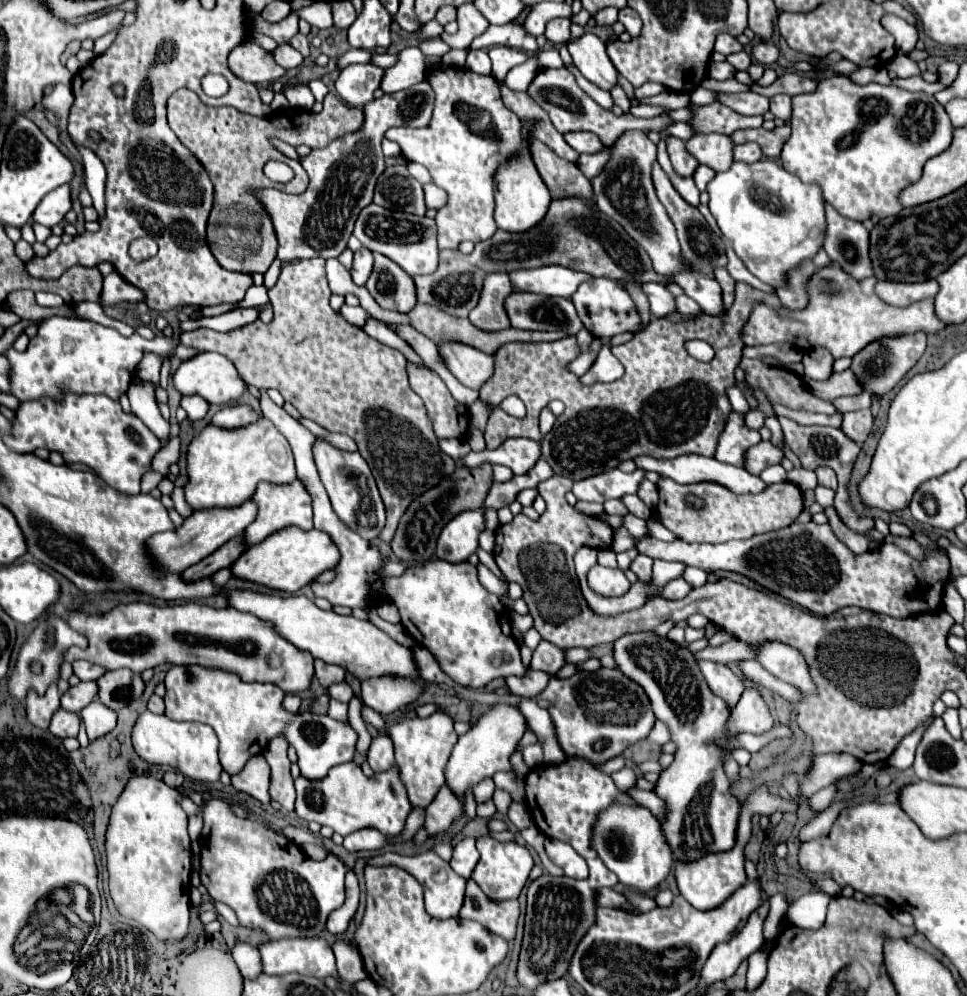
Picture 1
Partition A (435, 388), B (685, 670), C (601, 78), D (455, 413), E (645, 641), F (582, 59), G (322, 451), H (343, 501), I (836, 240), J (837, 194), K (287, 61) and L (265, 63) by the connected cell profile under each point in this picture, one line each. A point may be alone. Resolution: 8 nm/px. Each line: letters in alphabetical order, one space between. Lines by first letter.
A D
B E
C F
G H
I
J
K
L

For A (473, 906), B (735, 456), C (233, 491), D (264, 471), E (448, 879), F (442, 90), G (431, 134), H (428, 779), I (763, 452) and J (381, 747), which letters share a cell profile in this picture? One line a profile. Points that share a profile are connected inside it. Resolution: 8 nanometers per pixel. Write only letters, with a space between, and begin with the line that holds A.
A
B
C D
E
F G
H
I
J

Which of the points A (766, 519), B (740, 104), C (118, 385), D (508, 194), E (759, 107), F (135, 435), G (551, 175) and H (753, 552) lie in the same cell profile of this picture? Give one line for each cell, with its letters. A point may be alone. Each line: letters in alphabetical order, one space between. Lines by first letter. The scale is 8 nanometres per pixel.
A
B E
C
D
F
G
H

